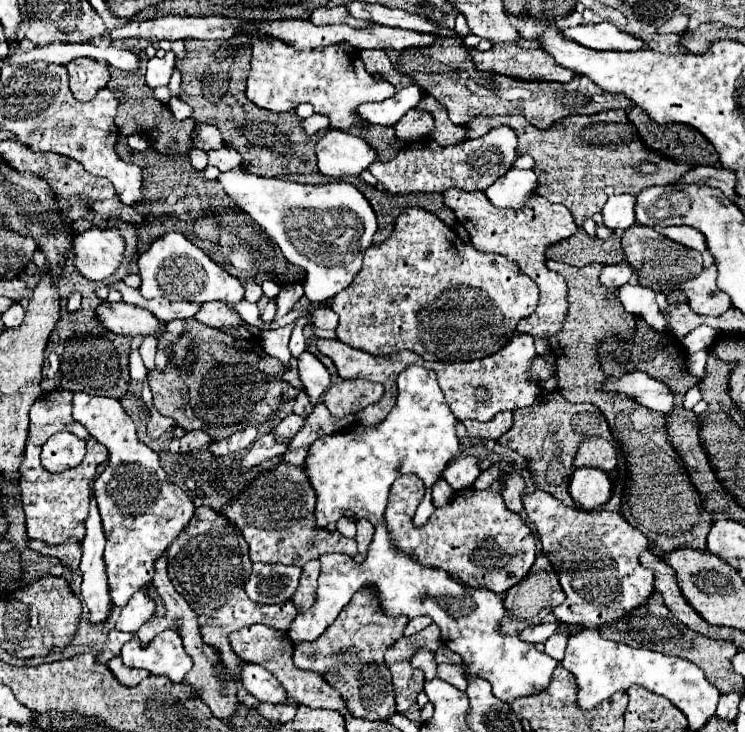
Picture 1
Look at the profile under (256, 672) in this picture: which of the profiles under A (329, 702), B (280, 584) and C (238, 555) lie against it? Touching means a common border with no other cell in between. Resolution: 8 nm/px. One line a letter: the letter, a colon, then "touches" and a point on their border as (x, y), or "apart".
A: touches (273, 676)
B: apart
C: touches (241, 671)

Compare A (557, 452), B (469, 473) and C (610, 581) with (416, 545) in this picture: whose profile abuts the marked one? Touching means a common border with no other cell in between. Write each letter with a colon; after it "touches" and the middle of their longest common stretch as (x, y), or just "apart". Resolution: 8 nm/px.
A: apart
B: touches (463, 489)
C: touches (536, 541)

